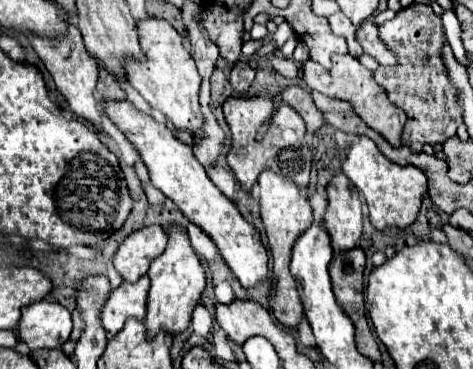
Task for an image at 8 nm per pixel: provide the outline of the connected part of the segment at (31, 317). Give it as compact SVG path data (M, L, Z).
M40 300L22 308L16 326L18 342L26 344L30 350L62 348L62 342L66 342L70 332L70 312L62 304L50 300Z

